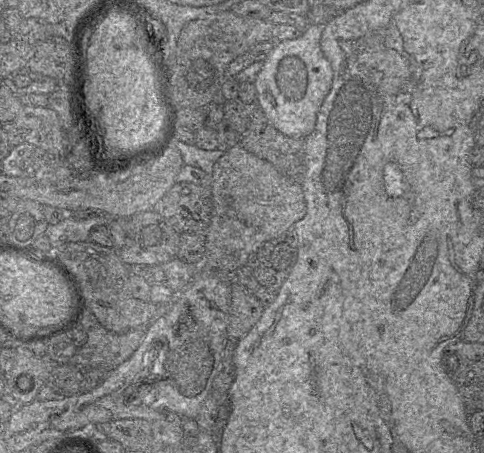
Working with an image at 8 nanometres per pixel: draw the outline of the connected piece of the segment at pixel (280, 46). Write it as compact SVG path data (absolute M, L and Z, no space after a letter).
M309 24L296 39L275 42L254 82L257 104L282 134L305 139L316 125L319 109L332 85L333 71L320 48L323 24Z

